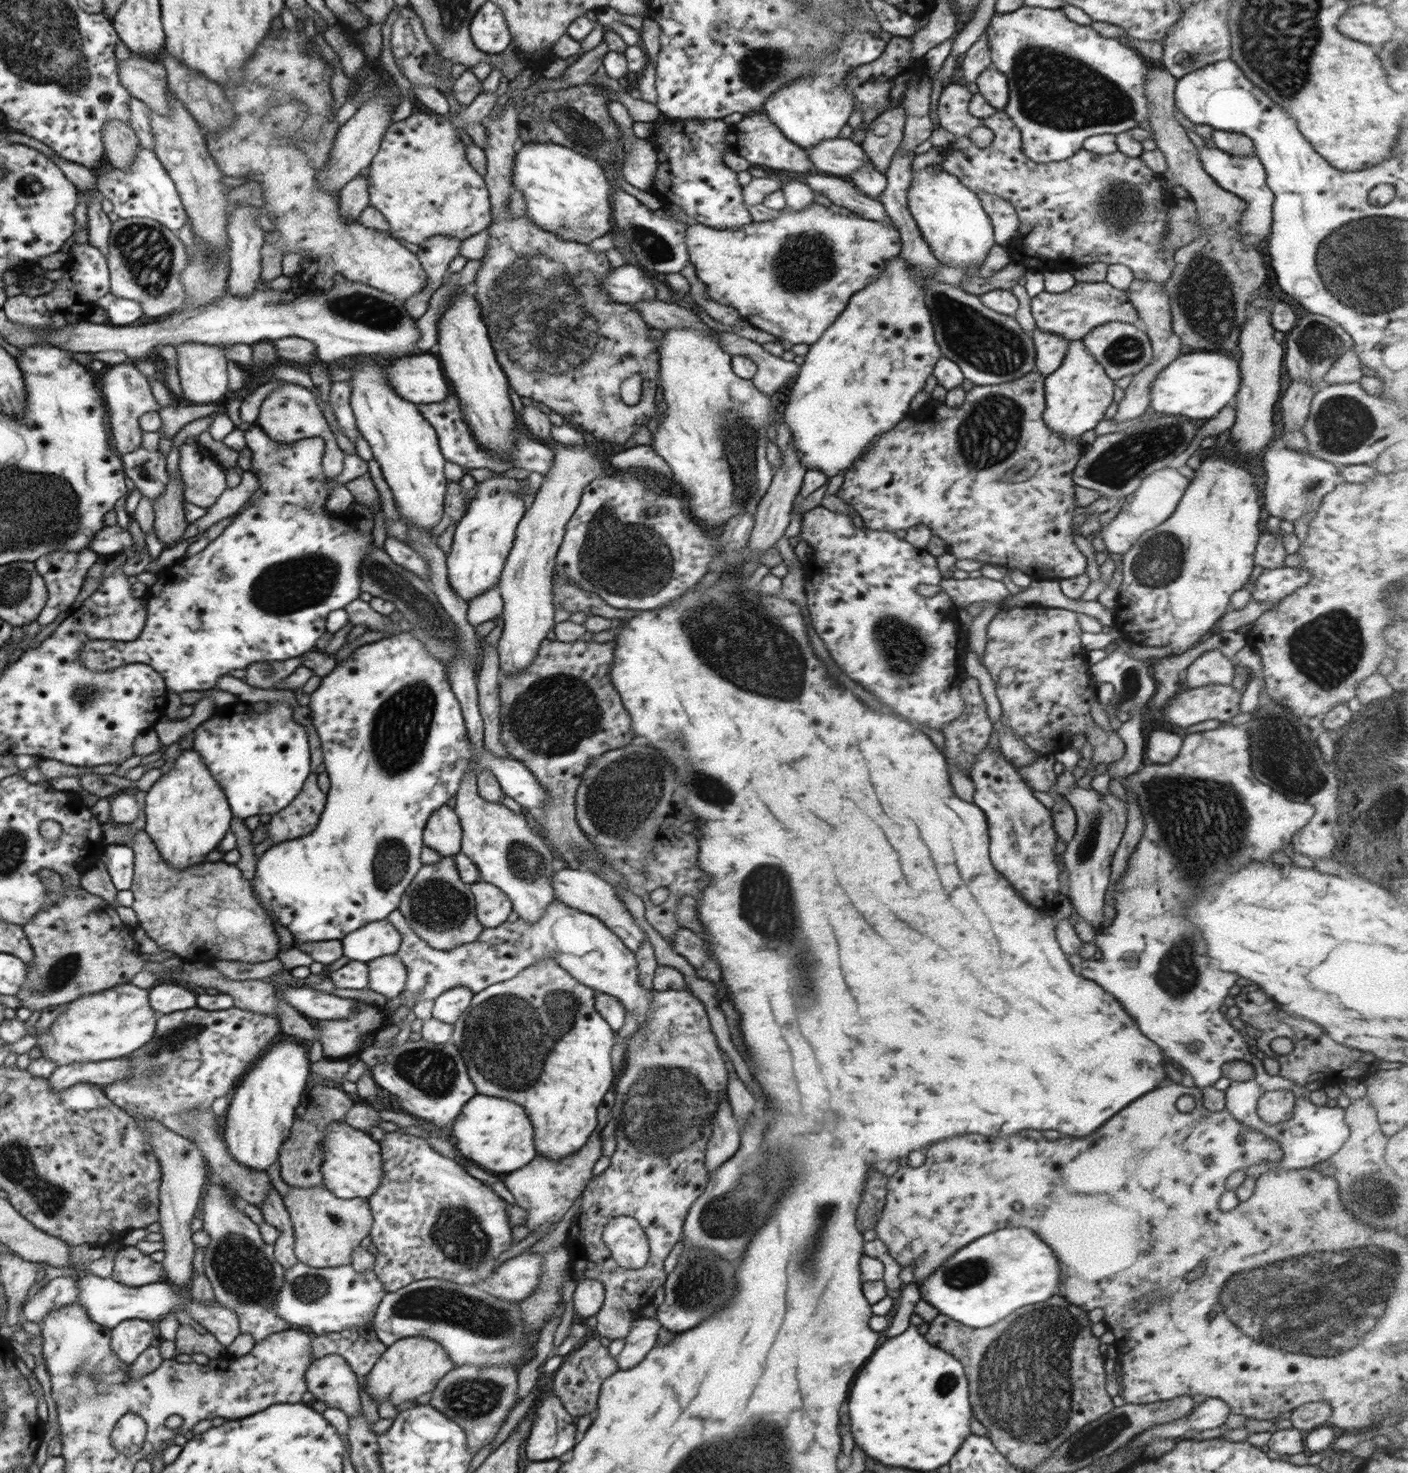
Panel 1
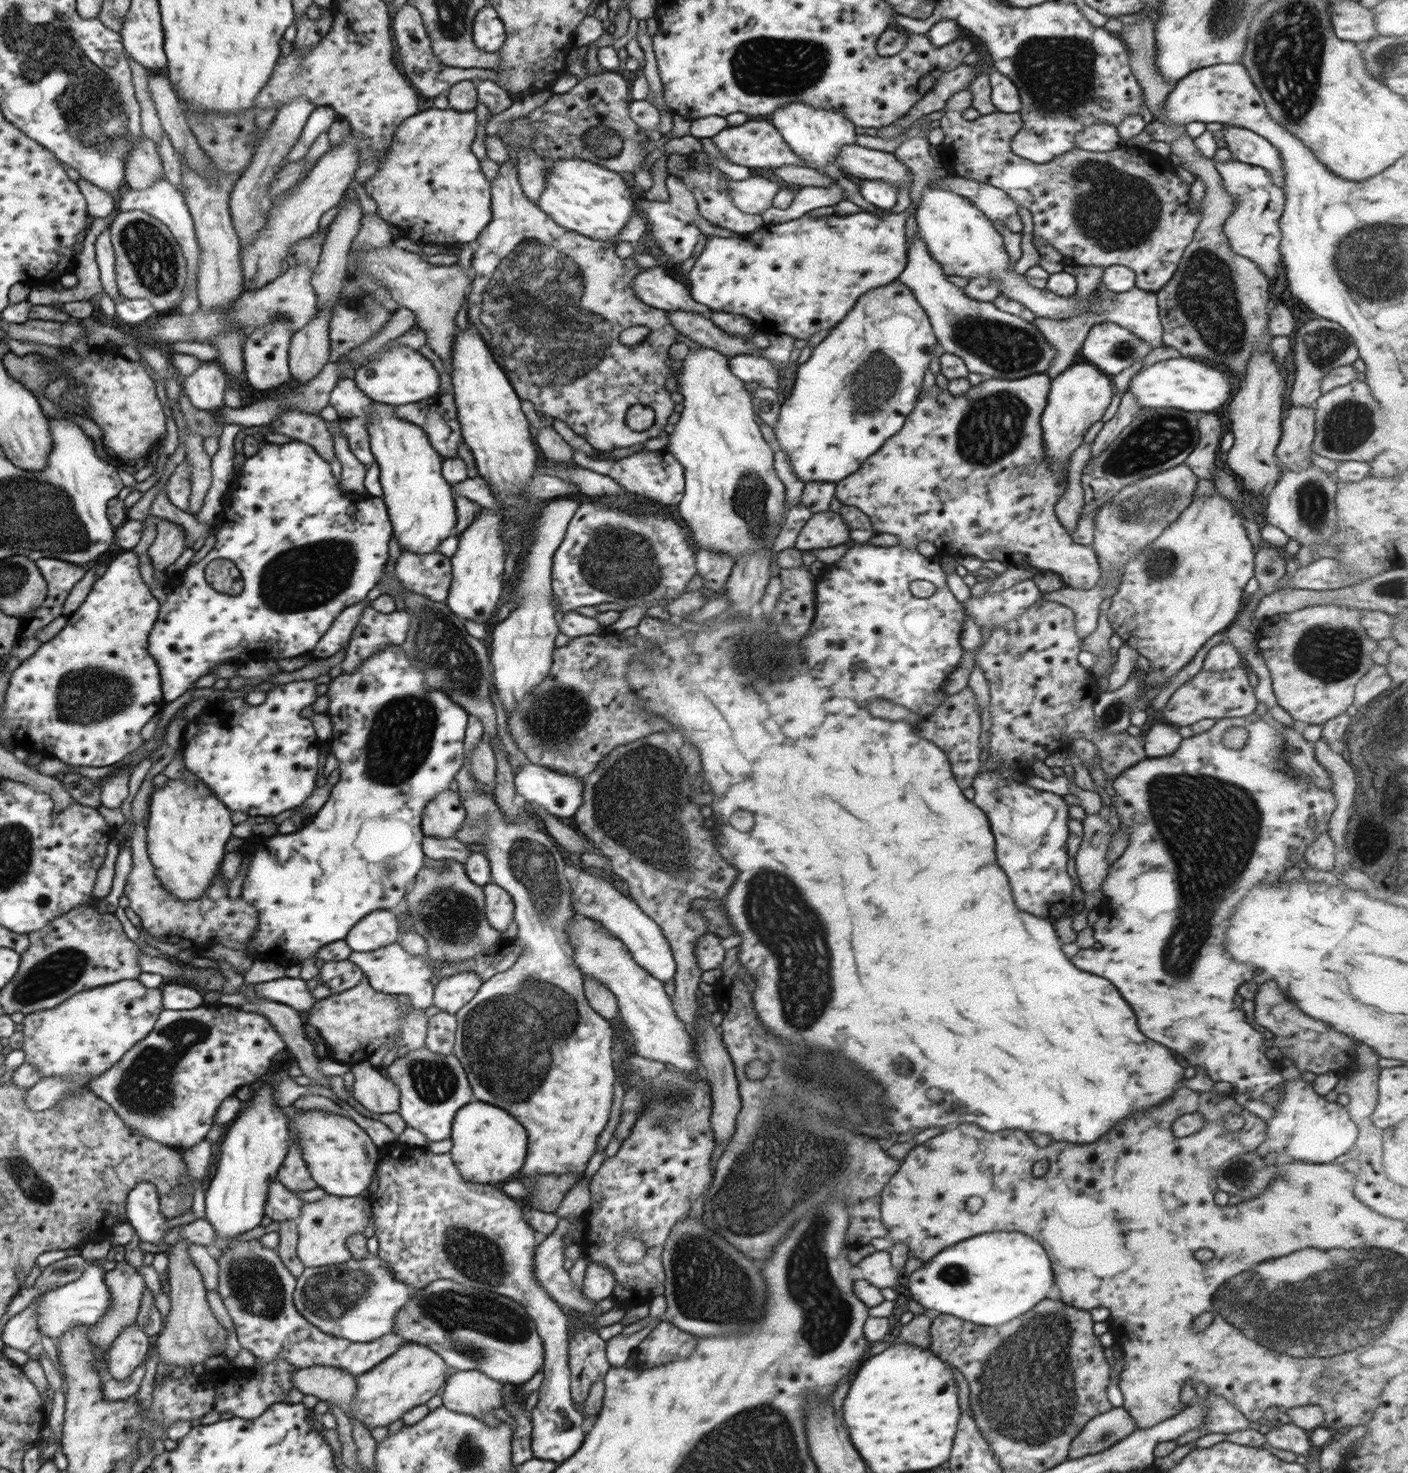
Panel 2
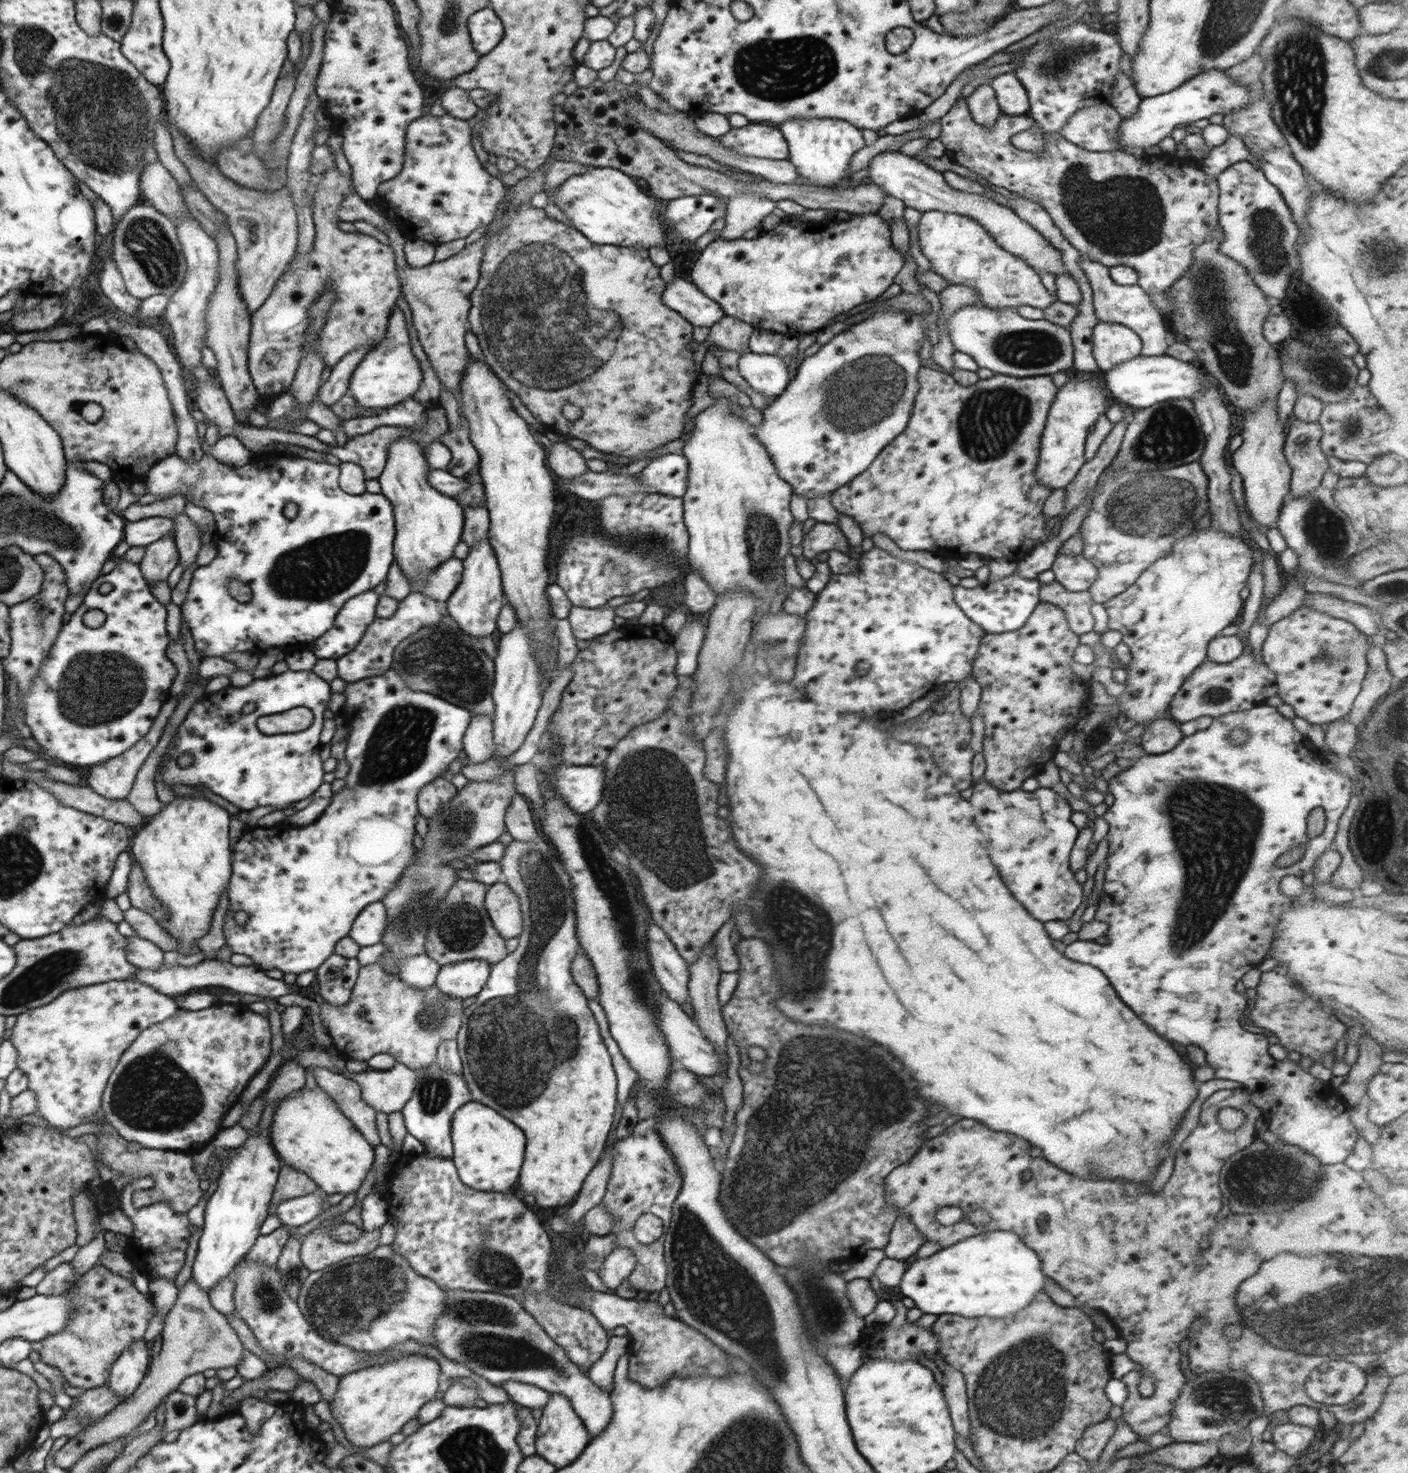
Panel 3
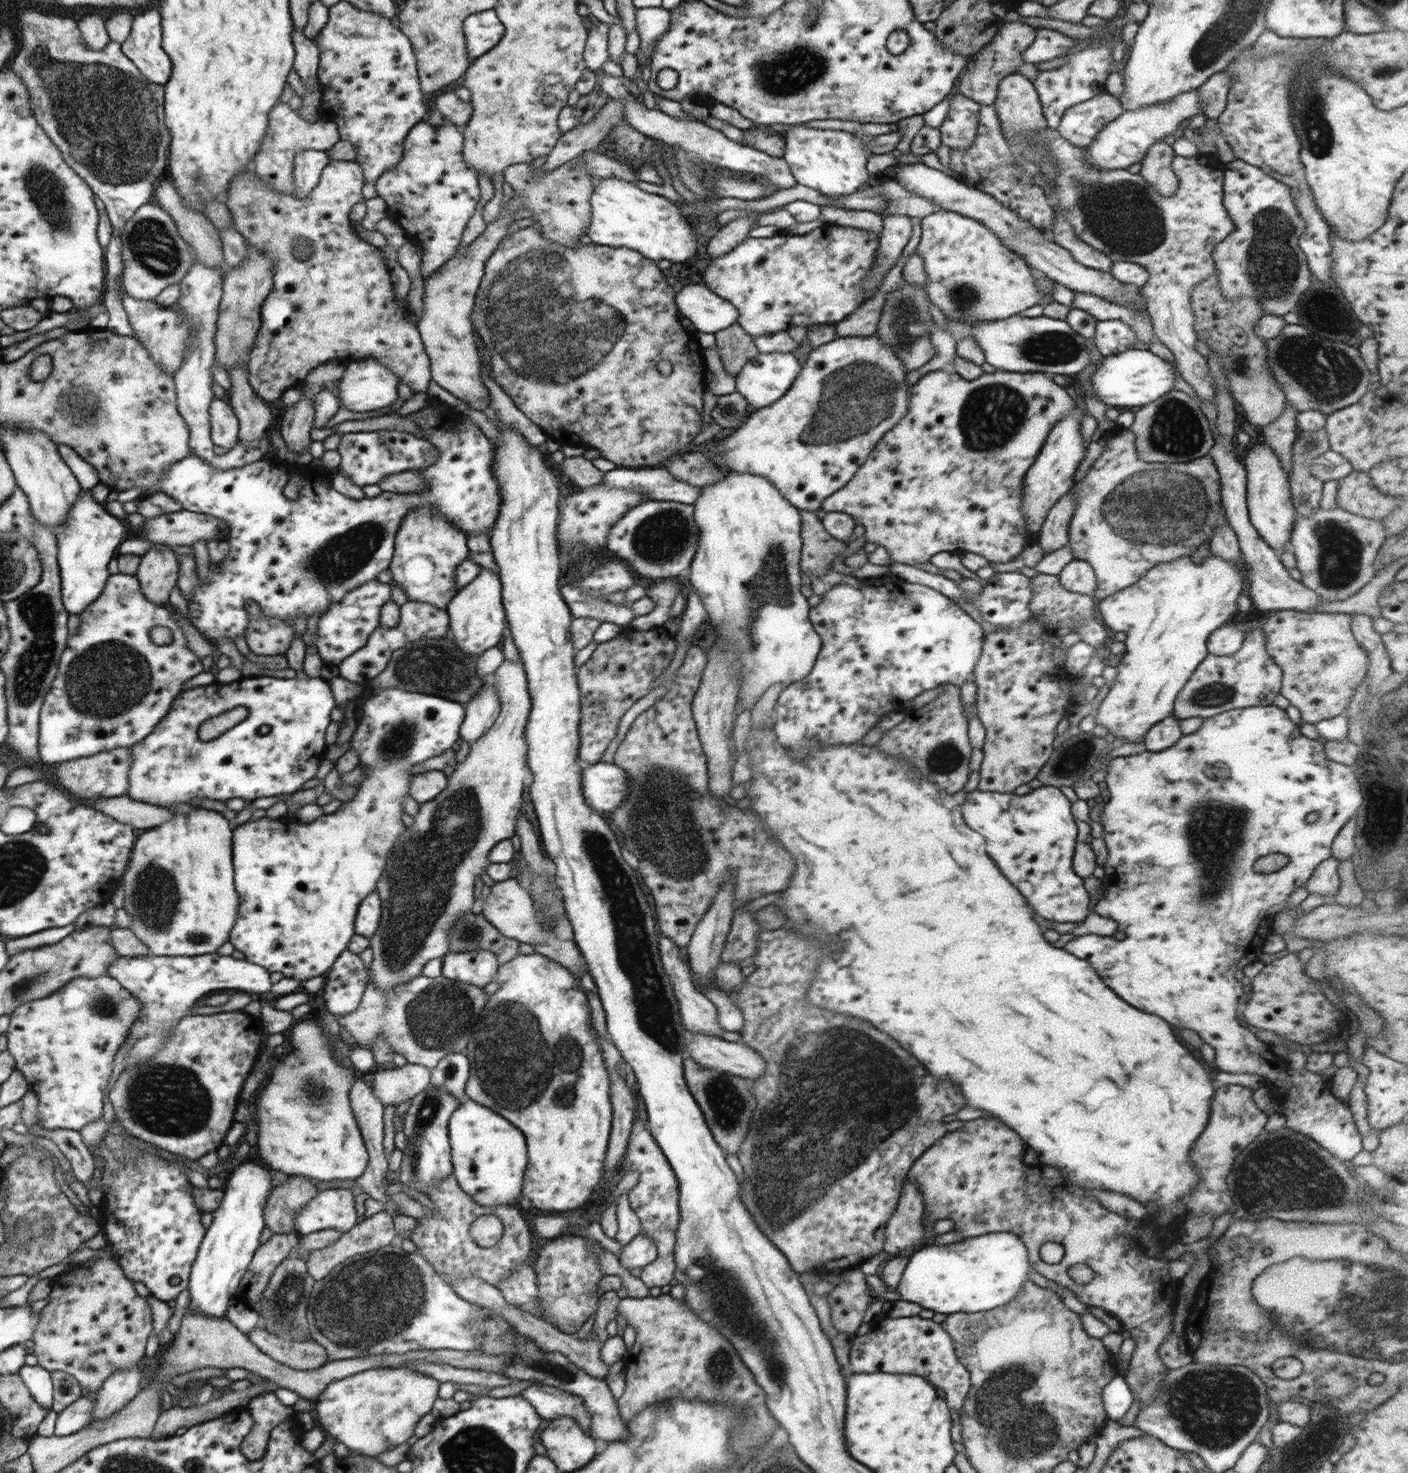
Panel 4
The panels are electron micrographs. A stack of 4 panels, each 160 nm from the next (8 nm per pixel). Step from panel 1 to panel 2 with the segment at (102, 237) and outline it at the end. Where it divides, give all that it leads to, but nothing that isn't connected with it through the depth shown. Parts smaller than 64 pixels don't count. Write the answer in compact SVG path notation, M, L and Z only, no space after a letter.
M108 229L102 231L96 239L95 257L102 288L105 294L114 300L120 296L120 290L116 285L115 247L111 243L111 232Z

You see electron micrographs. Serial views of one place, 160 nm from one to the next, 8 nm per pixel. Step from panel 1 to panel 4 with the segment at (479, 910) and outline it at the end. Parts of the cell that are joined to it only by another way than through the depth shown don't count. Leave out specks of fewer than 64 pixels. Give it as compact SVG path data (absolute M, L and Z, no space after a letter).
M516 878L497 882L489 890L492 893L490 898L494 898L494 900L488 906L484 906L482 914L488 922L492 923L492 926L496 927L500 934L503 934L506 938L524 942L524 944L531 944L540 956L551 957L570 972L576 974L576 976L581 977L583 972L588 972L587 964L582 962L582 958L580 958L581 952L574 940L560 940L552 932L552 929L542 927L542 923L537 919L534 900L530 892Z

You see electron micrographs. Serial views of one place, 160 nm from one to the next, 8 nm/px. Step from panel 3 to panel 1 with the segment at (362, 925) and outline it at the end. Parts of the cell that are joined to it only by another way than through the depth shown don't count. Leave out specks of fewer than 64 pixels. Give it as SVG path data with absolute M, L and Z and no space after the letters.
M385 918L351 932L342 938L341 943L344 956L351 961L366 963L381 956L397 954L401 945L401 934Z

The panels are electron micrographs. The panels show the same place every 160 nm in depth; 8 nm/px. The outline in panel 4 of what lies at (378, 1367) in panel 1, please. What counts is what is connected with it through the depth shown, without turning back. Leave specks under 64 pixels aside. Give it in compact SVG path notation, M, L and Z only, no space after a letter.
M382 1367L364 1372L358 1372L335 1380L328 1384L328 1387L314 1398L313 1414L316 1425L324 1430L328 1437L333 1437L336 1441L342 1442L352 1454L375 1457L385 1450L394 1448L414 1435L416 1423L432 1410L432 1405L438 1398L440 1382L411 1368L406 1367Z

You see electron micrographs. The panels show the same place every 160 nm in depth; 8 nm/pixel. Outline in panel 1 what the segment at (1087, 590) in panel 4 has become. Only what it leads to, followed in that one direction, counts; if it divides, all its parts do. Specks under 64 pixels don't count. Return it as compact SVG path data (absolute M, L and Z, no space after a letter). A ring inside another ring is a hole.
M1037 371L1029 372L1016 380L1002 384L974 386L966 393L965 401L960 406L948 408L945 403L941 403L920 414L907 416L892 430L882 434L868 453L860 456L860 459L854 461L852 466L846 470L844 482L837 492L838 497L845 501L846 505L854 508L862 517L864 526L872 530L895 532L896 530L907 530L915 524L925 524L934 535L942 537L946 541L948 552L957 560L970 558L970 560L978 560L982 565L990 564L1008 569L1021 569L1034 581L1063 578L1068 582L1076 576L1086 573L1089 561L1073 539L1076 529L1072 525L1072 518L1075 516L1074 510L1077 507L1075 499L1077 484L1074 482L1073 472L1083 454L1079 438L1060 438L1046 426L1043 419L1045 408L1045 376ZM1034 462L1038 464L1038 470L1032 476L1028 476L1022 482L1012 481L1020 470L1030 468Z

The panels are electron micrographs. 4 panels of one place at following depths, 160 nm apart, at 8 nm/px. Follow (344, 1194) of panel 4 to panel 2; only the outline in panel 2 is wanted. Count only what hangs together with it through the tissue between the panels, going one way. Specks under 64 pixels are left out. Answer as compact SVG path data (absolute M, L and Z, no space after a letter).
M274 1179L274 1182L268 1186L265 1215L274 1221L296 1220L304 1202L294 1192L286 1189L279 1181Z

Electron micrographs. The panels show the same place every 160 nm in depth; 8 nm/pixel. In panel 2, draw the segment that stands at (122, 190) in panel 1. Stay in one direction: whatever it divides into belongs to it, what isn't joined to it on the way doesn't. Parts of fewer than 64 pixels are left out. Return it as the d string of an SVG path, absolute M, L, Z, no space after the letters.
M167 178L158 180L156 184L152 184L150 188L144 188L144 190L132 190L132 188L124 188L124 192L120 194L120 201L118 202L118 209L120 212L129 211L141 211L146 212L148 215L155 217L156 219L164 222L164 225L168 226L168 229L173 234L173 237L179 242L183 255L187 260L187 278L184 284L184 289L180 293L180 299L177 300L177 306L172 310L173 312L179 312L179 305L183 298L186 296L188 290L196 290L198 286L198 265L200 262L200 247L195 237L194 222L190 215L185 198L183 194L176 190Z

